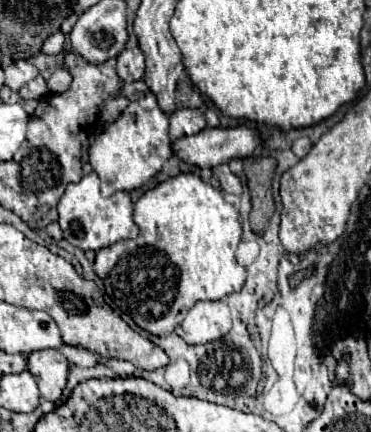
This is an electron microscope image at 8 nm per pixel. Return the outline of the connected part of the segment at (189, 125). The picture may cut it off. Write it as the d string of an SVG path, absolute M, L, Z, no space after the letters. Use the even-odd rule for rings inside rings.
M177 109L169 115L169 135L171 139L177 139L177 131L185 135L195 135L207 127L205 117L199 109ZM177 119L179 119L179 129L177 129Z

